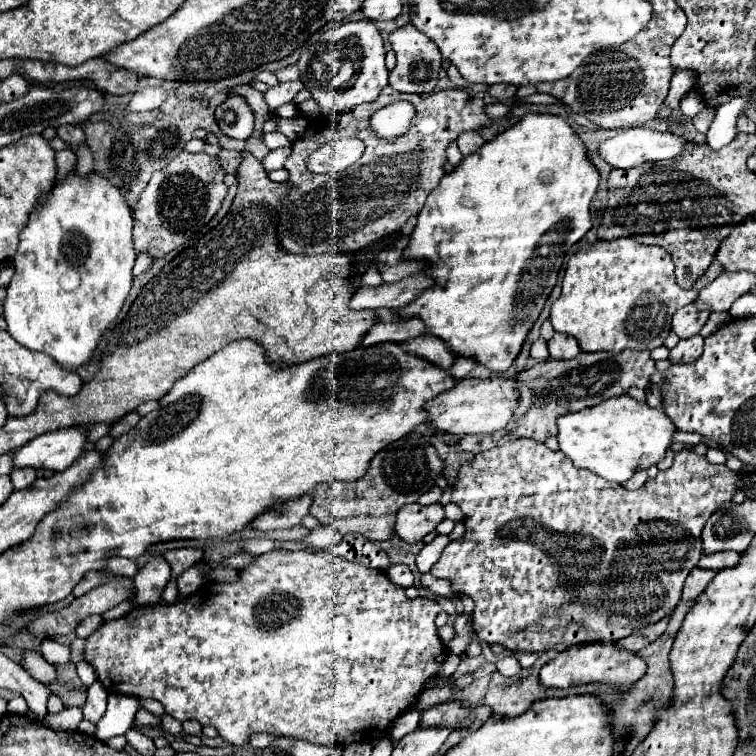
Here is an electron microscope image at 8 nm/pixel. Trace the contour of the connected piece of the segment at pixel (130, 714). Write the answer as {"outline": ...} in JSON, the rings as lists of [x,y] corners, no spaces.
{"outline":[[[110,694],[106,714],[96,724],[98,726],[96,738],[104,742],[112,736],[126,734],[132,728],[134,716],[138,710],[140,710],[140,702],[136,698],[122,696],[122,694]]]}

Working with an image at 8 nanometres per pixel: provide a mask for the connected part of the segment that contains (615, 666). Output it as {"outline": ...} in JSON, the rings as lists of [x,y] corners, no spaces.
{"outline":[[[580,644],[560,652],[552,662],[548,662],[540,670],[540,684],[554,688],[568,688],[572,684],[588,684],[588,682],[604,682],[610,686],[626,686],[630,688],[638,682],[646,672],[646,662],[636,654],[618,648],[616,644]]]}

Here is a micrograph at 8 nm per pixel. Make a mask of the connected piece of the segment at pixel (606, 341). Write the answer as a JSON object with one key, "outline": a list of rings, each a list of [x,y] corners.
{"outline":[[[618,238],[618,240],[612,240],[612,242],[594,242],[592,246],[588,246],[586,250],[580,250],[576,252],[570,260],[568,260],[568,266],[566,266],[566,274],[564,274],[564,286],[562,286],[562,296],[552,304],[552,314],[550,314],[550,322],[554,326],[556,332],[562,332],[562,334],[570,334],[578,340],[578,346],[582,352],[600,352],[600,350],[610,350],[610,352],[622,352],[626,348],[630,350],[654,350],[658,346],[664,344],[666,336],[670,334],[670,320],[674,316],[674,312],[690,302],[694,302],[698,296],[698,290],[696,292],[690,292],[690,290],[682,290],[678,288],[676,280],[674,280],[674,264],[672,264],[672,258],[670,254],[660,248],[660,246],[646,246],[646,244],[638,244],[630,238]]]}

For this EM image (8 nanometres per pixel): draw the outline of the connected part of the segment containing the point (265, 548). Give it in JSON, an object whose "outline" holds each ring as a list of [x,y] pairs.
{"outline":[[[252,538],[252,540],[246,540],[244,542],[244,552],[248,554],[264,554],[264,552],[272,552],[278,548],[280,542],[274,542],[274,540],[258,540],[258,538]]]}

